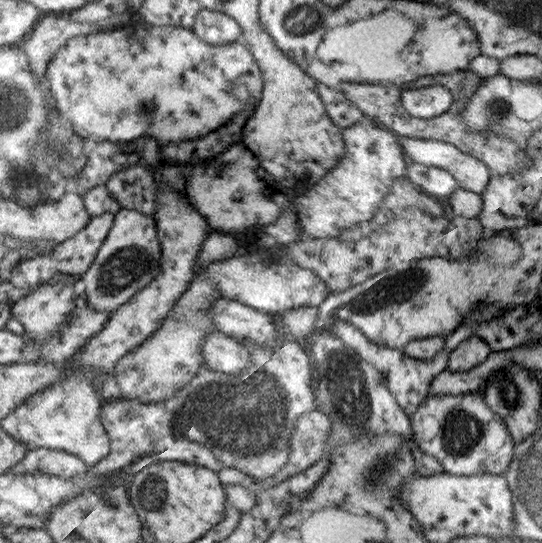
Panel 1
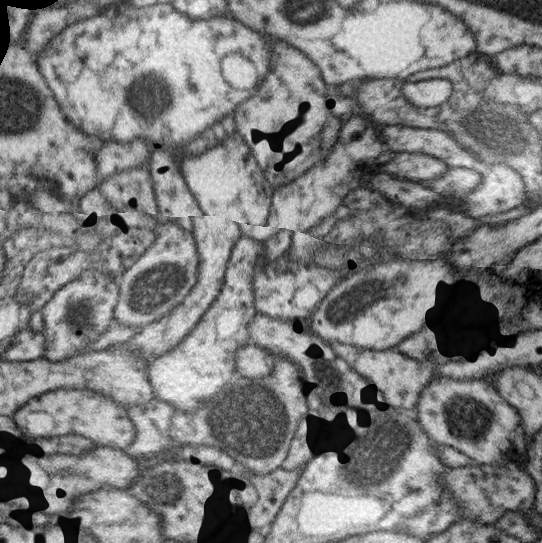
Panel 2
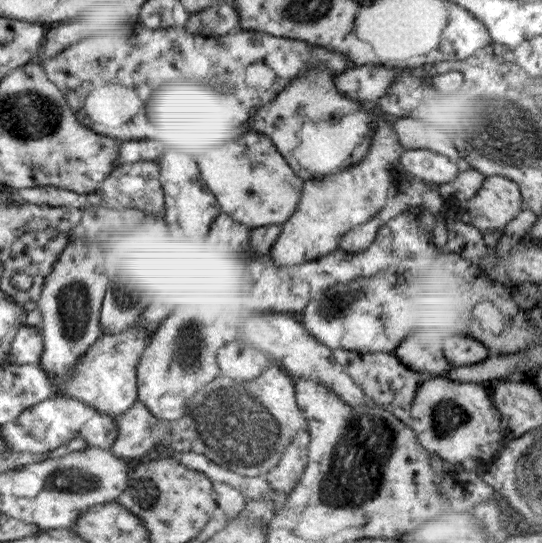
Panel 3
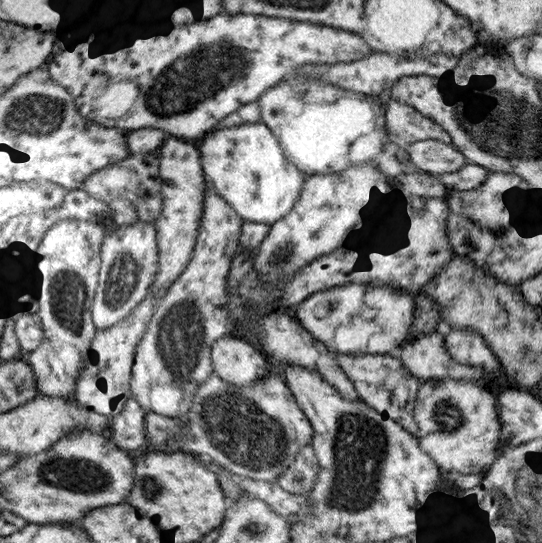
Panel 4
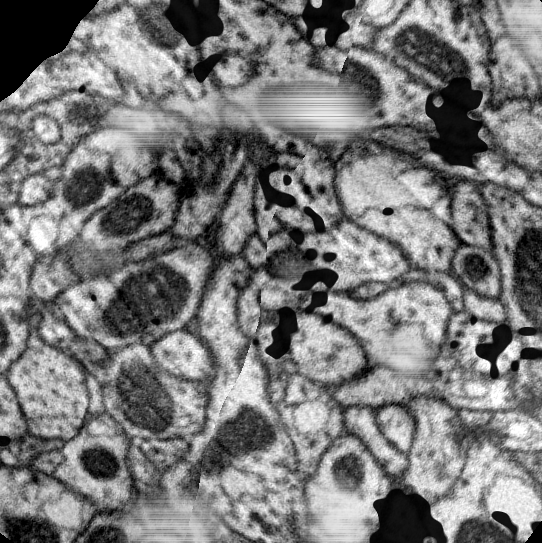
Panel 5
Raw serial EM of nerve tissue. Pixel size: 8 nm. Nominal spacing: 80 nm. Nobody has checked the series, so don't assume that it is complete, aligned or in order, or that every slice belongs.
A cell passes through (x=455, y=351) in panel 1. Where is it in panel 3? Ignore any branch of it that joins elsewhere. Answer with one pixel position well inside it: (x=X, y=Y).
(x=460, y=351)

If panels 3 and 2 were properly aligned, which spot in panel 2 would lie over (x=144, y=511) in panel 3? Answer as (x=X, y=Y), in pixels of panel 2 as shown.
(x=162, y=503)

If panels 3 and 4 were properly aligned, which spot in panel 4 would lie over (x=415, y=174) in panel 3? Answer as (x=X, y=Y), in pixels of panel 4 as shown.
(x=419, y=165)

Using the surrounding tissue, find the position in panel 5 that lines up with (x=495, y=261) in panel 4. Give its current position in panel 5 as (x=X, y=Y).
(x=458, y=385)

